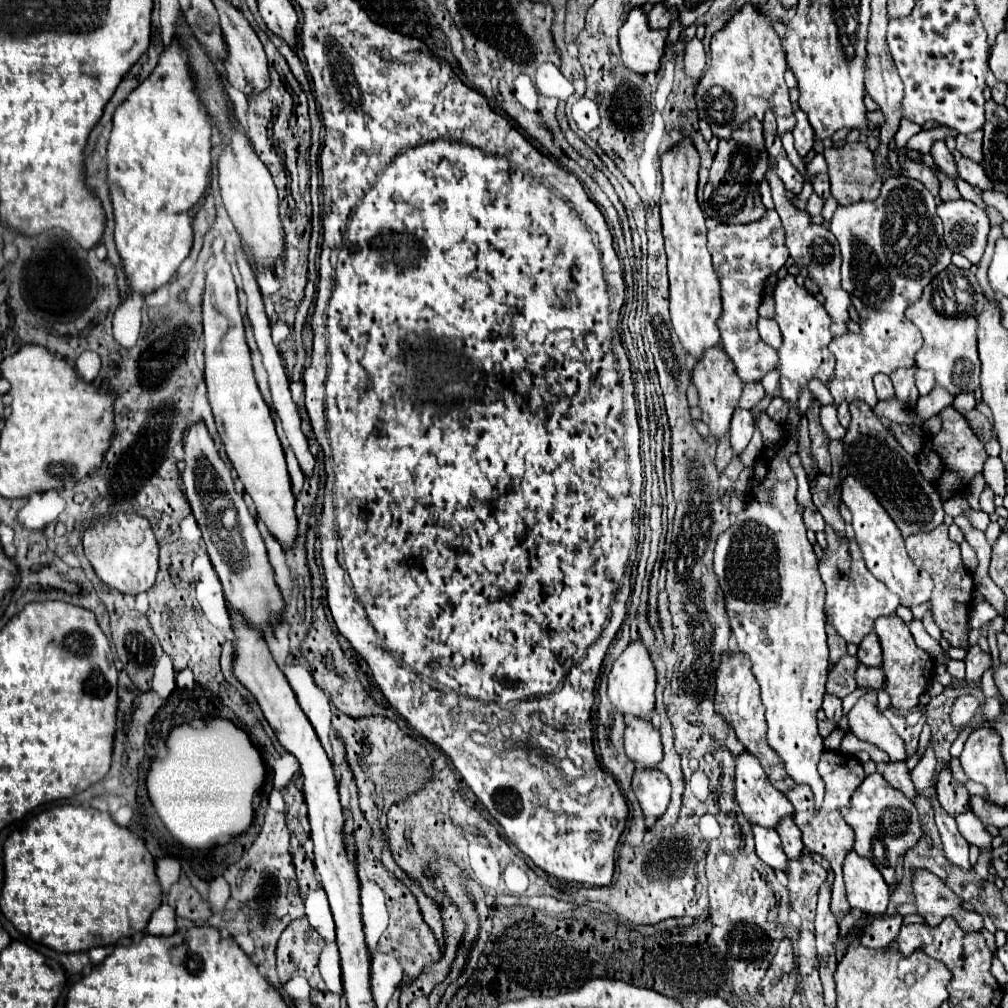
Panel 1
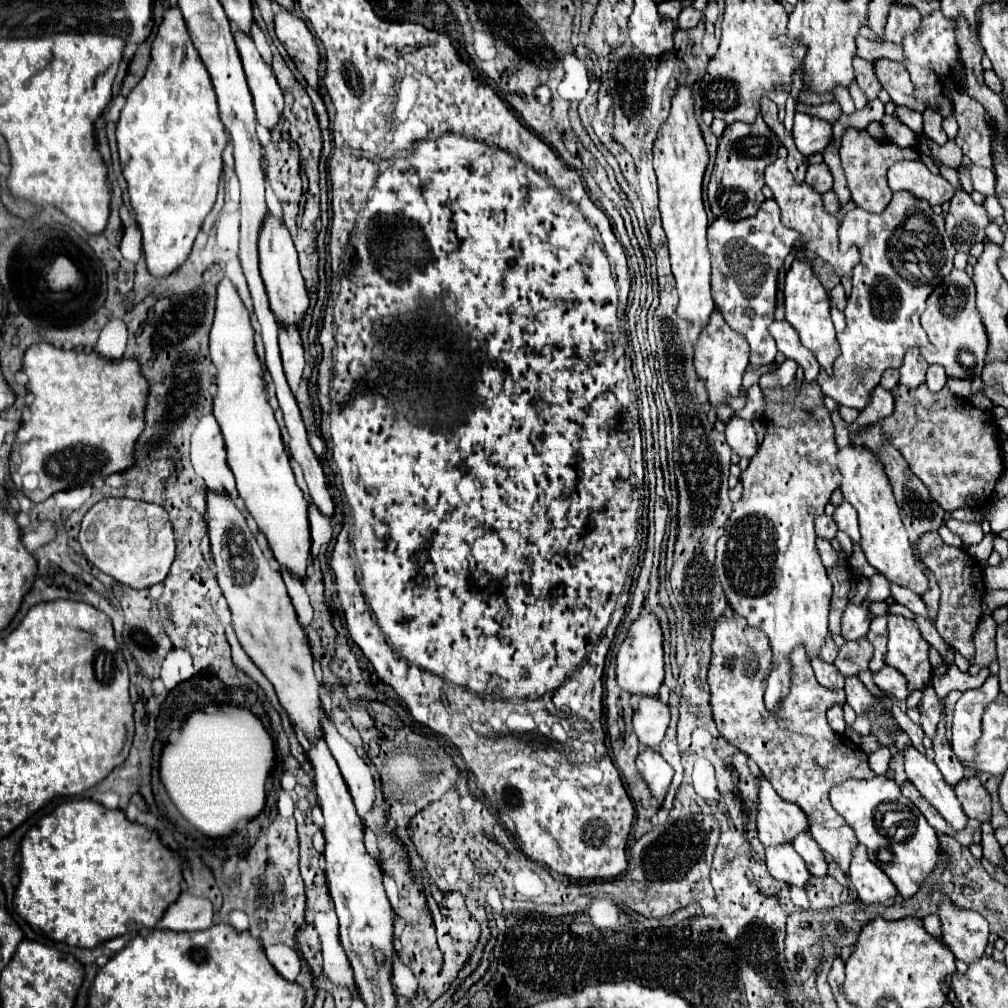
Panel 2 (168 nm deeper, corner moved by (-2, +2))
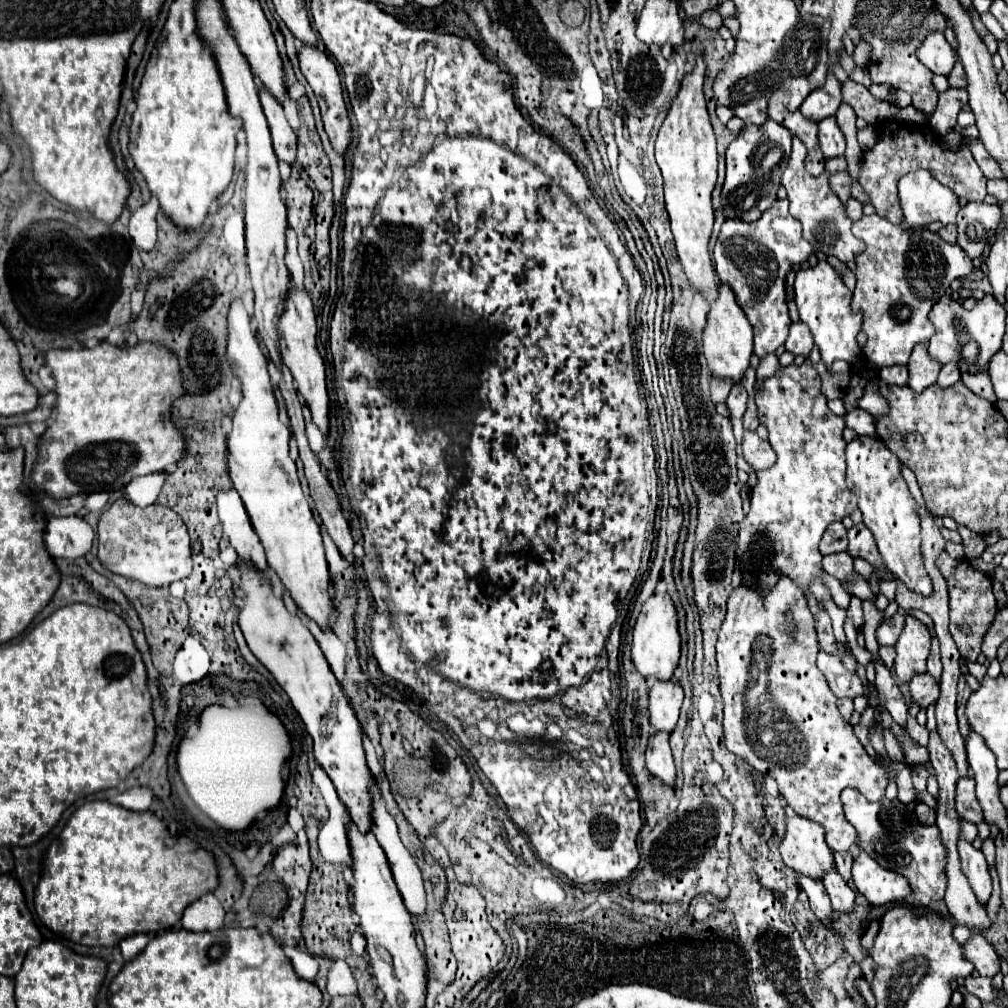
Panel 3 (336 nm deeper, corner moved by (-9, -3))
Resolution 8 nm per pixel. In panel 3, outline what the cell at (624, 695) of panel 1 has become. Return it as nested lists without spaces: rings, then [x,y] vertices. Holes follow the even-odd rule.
[[[652,595],[634,625],[634,639],[632,639],[632,663],[636,671],[646,681],[670,681],[676,665],[680,659],[680,635],[678,635],[678,615],[674,603],[668,595]]]

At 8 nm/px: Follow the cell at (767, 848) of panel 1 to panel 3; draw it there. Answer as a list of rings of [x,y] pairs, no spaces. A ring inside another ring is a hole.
[[[798,875],[796,877],[798,881],[798,887],[802,891],[806,891],[808,899],[810,899],[810,907],[814,909],[816,917],[822,921],[822,923],[830,923],[830,915],[832,915],[832,905],[830,905],[830,899],[828,899],[828,893],[824,889],[824,883],[820,879],[810,879],[806,875]]]

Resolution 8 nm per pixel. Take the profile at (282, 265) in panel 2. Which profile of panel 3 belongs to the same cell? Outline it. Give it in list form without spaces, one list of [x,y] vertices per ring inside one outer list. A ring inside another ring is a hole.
[[[290,279],[290,287],[286,293],[284,311],[278,319],[278,333],[280,333],[280,353],[286,363],[286,367],[292,371],[292,377],[296,381],[296,387],[304,401],[308,403],[312,411],[314,423],[320,427],[320,431],[326,435],[328,431],[328,393],[326,393],[326,377],[324,377],[324,361],[316,347],[316,315],[314,305],[310,299],[310,293],[306,287],[296,285]]]

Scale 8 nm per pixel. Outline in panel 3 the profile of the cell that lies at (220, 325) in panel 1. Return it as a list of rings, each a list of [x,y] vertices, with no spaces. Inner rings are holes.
[[[234,299],[228,311],[228,345],[226,345],[226,361],[232,365],[232,373],[238,377],[242,385],[242,401],[234,409],[232,415],[232,429],[228,433],[228,469],[230,469],[230,479],[234,489],[240,493],[244,507],[252,519],[254,531],[258,533],[270,569],[276,571],[280,577],[282,585],[290,591],[292,599],[296,605],[318,625],[328,625],[328,615],[332,613],[332,599],[328,597],[326,589],[330,585],[330,575],[328,575],[328,563],[324,555],[324,545],[322,545],[322,535],[320,535],[320,525],[316,523],[310,503],[304,497],[304,491],[300,487],[298,475],[296,475],[296,463],[288,455],[288,441],[290,441],[290,429],[280,423],[278,419],[278,407],[276,399],[272,395],[272,383],[270,375],[266,369],[266,359],[262,357],[262,349],[258,345],[258,339],[254,337],[252,325],[250,325],[250,315],[246,313],[244,305],[240,299]]]

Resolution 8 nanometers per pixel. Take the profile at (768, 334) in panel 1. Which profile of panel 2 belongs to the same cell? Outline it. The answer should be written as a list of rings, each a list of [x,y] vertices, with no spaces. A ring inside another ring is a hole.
[[[787,320],[773,322],[769,326],[769,330],[771,330],[771,336],[777,342],[777,348],[785,354],[785,358],[791,358],[791,360],[799,362],[799,366],[805,372],[805,380],[813,382],[817,378],[817,374],[819,374],[819,362],[815,360],[815,356],[811,354],[811,350],[807,350],[801,344],[797,330],[793,326],[789,326]]]

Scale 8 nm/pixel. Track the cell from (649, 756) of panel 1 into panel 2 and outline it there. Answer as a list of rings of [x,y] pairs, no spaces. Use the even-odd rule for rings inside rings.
[[[645,696],[639,700],[639,706],[633,712],[633,726],[643,748],[657,748],[661,744],[669,718],[669,704],[659,698]]]

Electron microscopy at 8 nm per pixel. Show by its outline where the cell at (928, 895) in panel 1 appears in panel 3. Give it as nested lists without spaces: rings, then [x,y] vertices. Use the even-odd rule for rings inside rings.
[[[972,933],[970,939],[962,945],[964,957],[976,967],[982,977],[994,977],[1000,971],[1000,959],[994,947],[978,933]]]

